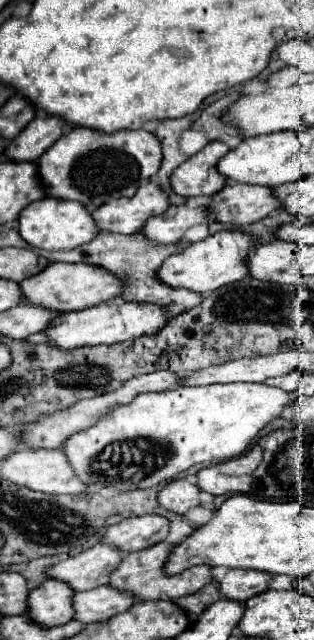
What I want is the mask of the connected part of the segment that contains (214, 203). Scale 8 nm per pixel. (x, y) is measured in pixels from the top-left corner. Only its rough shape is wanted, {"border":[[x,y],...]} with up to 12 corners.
{"border":[[241,182],[211,198],[215,220],[253,224],[281,208],[273,190]]}

